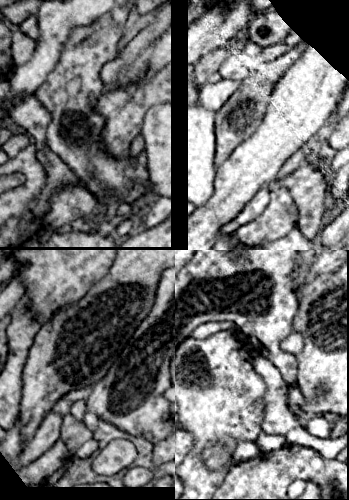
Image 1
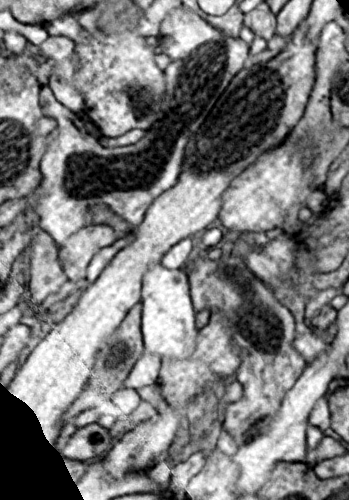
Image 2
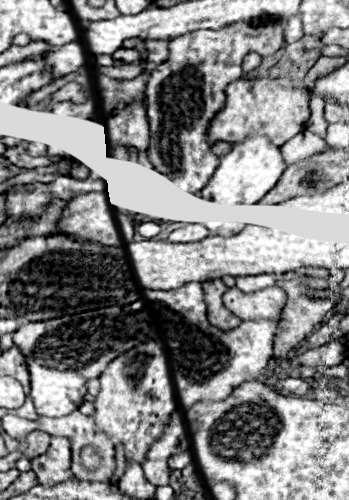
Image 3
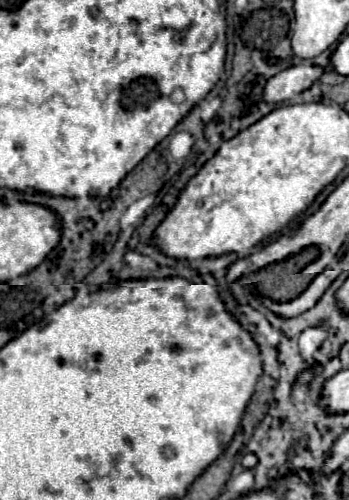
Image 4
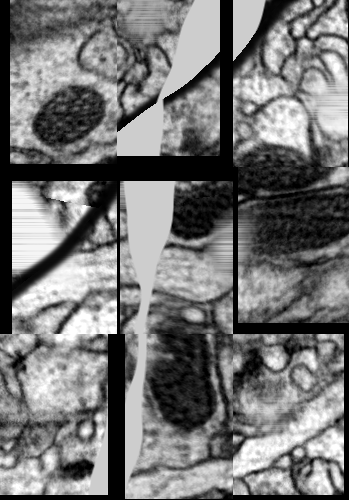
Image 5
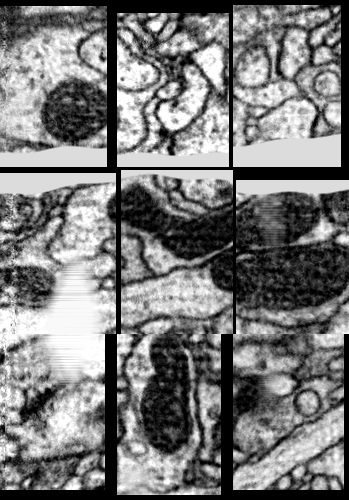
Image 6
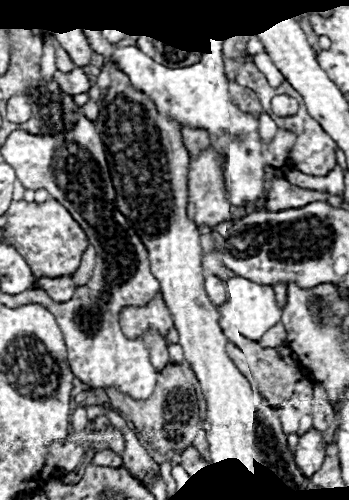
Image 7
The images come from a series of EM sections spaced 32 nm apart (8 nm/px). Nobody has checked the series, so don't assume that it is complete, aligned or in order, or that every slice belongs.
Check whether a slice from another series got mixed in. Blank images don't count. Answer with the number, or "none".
4

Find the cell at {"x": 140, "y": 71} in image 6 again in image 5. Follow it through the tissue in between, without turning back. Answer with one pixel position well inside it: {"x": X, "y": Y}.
{"x": 103, "y": 51}

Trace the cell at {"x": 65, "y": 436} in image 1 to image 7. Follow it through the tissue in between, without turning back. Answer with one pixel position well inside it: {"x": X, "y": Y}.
{"x": 76, "y": 81}

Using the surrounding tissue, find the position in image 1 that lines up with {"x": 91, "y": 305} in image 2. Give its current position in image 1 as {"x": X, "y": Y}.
{"x": 265, "y": 165}

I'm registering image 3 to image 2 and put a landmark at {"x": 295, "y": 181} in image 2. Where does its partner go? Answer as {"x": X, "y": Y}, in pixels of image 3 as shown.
{"x": 80, "y": 200}

